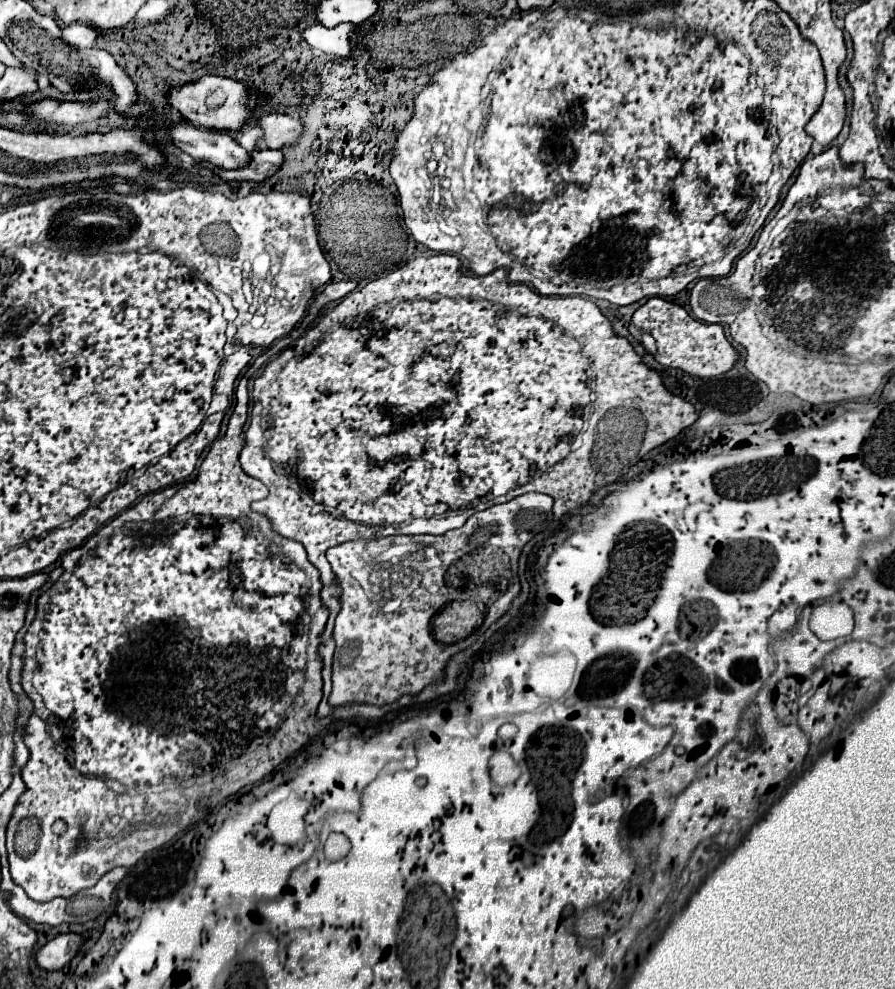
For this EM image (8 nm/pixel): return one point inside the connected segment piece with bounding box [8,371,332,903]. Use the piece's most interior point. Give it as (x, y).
(141, 601)

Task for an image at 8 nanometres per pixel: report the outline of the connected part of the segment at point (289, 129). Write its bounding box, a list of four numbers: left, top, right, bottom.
[254,113,302,149]

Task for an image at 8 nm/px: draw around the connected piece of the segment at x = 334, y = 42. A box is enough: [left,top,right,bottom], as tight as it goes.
[300,23,352,57]

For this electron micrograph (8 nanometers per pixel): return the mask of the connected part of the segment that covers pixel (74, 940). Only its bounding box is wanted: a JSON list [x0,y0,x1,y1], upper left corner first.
[34,933,82,971]

